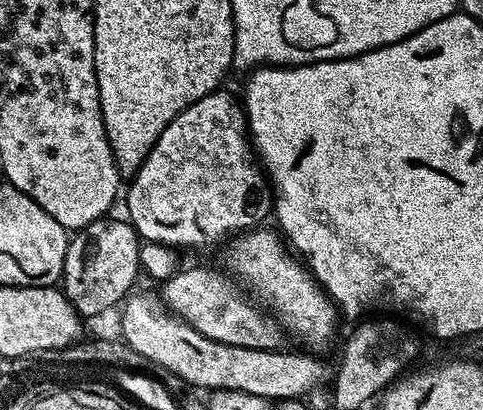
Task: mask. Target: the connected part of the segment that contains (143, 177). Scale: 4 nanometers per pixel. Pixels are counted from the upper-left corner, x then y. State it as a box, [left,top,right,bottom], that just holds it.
[125,91,273,250]

